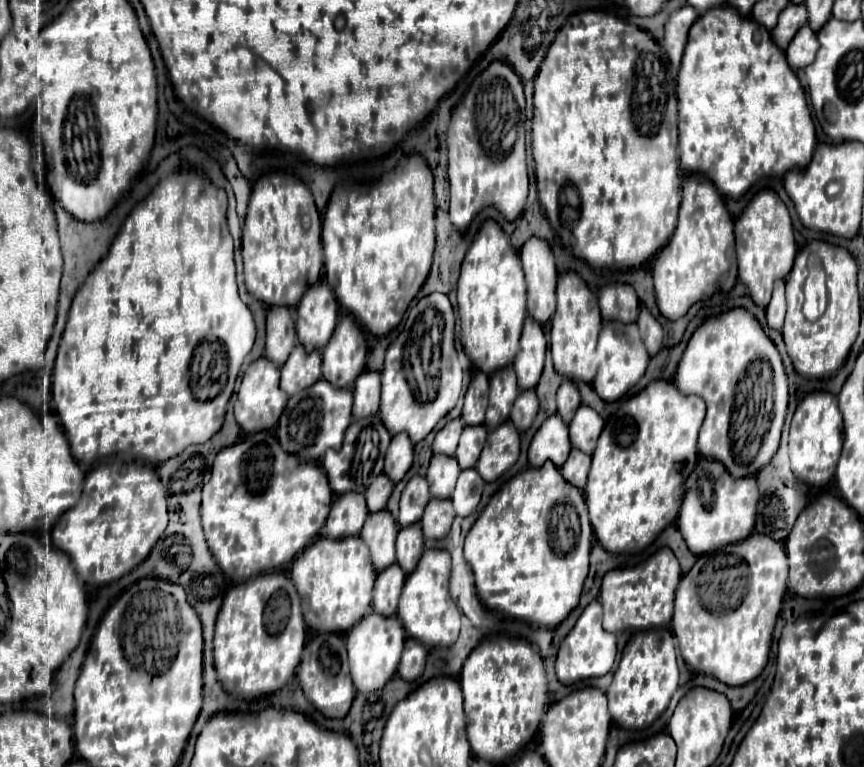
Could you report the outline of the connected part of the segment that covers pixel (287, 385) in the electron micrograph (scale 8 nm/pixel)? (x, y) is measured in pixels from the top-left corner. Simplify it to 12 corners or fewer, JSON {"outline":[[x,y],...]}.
{"outline":[[294,348],[280,388],[294,396],[322,378],[320,352]]}

